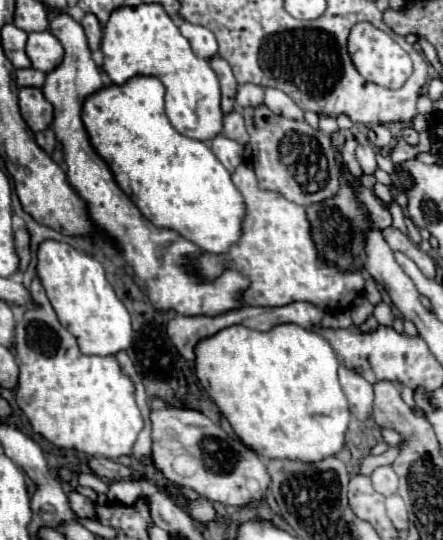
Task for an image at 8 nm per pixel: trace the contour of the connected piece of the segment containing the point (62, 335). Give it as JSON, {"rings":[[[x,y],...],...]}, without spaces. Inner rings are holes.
{"rings":[[[34,277],[30,285],[30,293],[34,301],[40,305],[40,309],[26,311],[16,325],[16,363],[20,367],[16,401],[22,413],[32,423],[32,429],[42,437],[46,437],[56,447],[76,449],[86,455],[106,457],[112,461],[120,457],[128,457],[132,453],[138,433],[144,427],[140,409],[134,401],[134,383],[126,375],[122,375],[116,357],[94,357],[94,355],[80,353],[76,337],[60,325],[46,297],[40,277]]]}

